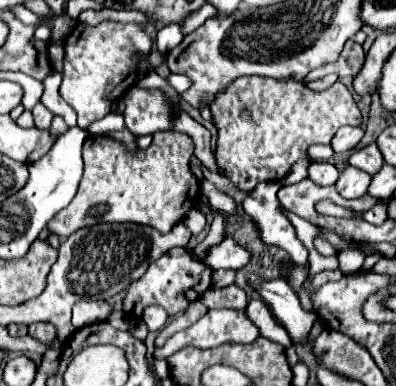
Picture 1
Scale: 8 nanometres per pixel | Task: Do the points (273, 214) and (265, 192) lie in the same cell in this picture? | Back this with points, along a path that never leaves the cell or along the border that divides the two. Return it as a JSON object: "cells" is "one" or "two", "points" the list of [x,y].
{"cells":"one","points":[[273,203]]}

